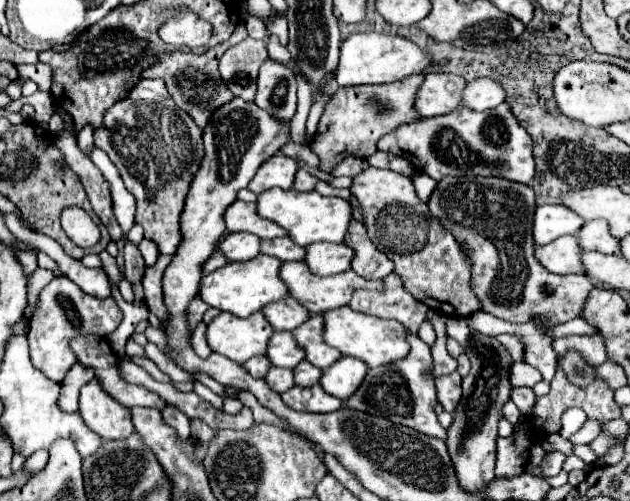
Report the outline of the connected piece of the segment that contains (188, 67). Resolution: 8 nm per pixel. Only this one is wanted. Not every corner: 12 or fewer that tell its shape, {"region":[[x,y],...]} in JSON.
{"region":[[248,36],[196,56],[176,52],[144,74],[162,78],[170,98],[204,128],[234,94],[218,62]]}

